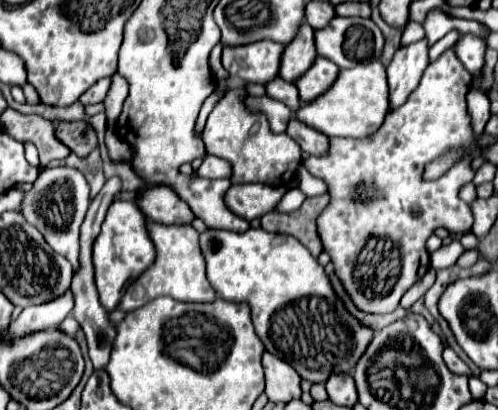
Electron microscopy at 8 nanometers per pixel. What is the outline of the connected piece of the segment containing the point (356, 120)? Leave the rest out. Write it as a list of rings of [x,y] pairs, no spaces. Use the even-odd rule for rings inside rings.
[[[369,62],[369,66],[355,66],[351,70],[341,70],[333,88],[321,98],[315,98],[309,104],[301,104],[297,110],[297,118],[315,130],[321,130],[327,136],[343,136],[343,138],[369,138],[375,134],[389,114],[389,84],[385,66],[377,62]]]

